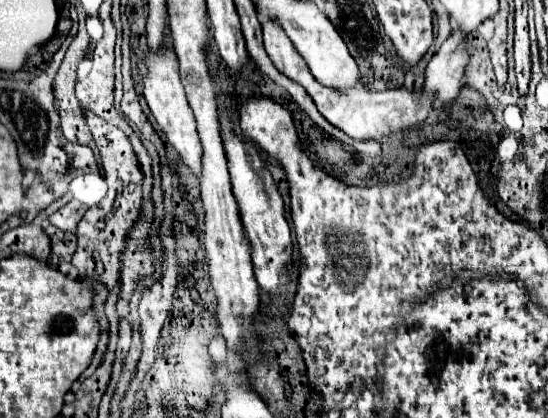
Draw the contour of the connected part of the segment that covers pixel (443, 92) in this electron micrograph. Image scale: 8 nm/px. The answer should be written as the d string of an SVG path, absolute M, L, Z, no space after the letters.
M454 31L426 67L426 93L436 93L436 101L452 103L462 89L466 65L468 37L460 31Z

